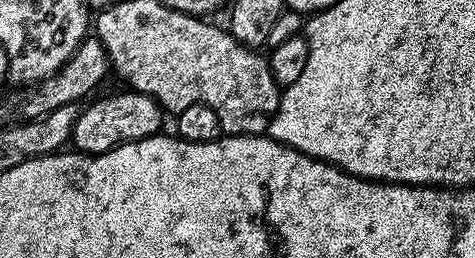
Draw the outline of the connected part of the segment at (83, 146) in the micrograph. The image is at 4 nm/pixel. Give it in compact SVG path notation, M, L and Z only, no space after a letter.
M121 89L118 95L94 98L81 107L73 126L72 146L83 155L102 155L124 143L146 139L162 130L163 112L150 95L141 95L132 89Z

